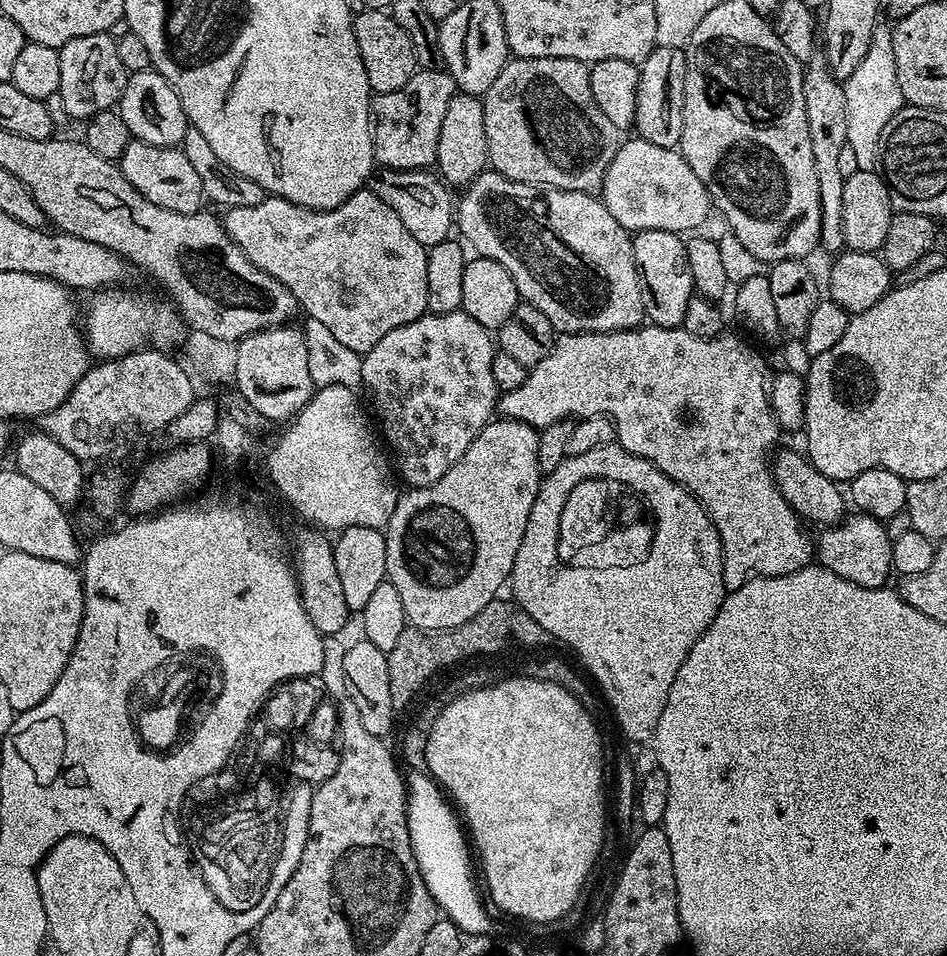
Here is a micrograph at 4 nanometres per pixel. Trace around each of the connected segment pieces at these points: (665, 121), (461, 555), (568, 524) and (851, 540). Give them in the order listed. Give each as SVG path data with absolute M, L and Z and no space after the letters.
M656 47L639 65L640 81L637 86L637 106L634 132L637 137L657 146L675 149L682 138L684 123L684 91L686 90L686 58L684 48Z
M493 419L438 482L421 488L409 487L408 493L397 499L388 527L383 529L386 578L398 589L402 610L406 610L411 627L425 632L457 628L470 622L478 610L501 595L500 587L509 583L514 558L518 558L518 546L522 546L522 534L526 534L526 522L530 522L530 510L534 510L538 498L542 479L538 466L539 437L539 431L526 422Z
M583 480L567 489L558 526L558 560L565 570L579 570L588 563L586 555L599 553L604 543L604 524L612 524L613 535L624 530L624 512L618 504L621 494L623 485L613 480Z
M852 514L821 532L824 533L820 540L818 536L814 544L819 567L828 568L838 574L838 578L846 578L858 586L883 588L889 583L888 576L893 575L892 541L887 537L887 530L881 521L873 516Z

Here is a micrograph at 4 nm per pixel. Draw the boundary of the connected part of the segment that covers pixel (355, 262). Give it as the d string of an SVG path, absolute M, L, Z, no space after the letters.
M372 191L355 192L342 206L321 212L268 194L258 206L227 209L222 223L242 254L246 254L258 270L278 278L278 282L294 294L299 311L305 312L307 319L322 322L322 326L327 326L334 338L349 350L368 352L385 334L390 334L390 330L398 330L398 326L406 326L406 322L414 322L428 312L428 248L406 230L394 210Z

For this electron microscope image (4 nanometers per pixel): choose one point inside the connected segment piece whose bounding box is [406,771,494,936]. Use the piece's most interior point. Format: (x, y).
(441, 848)

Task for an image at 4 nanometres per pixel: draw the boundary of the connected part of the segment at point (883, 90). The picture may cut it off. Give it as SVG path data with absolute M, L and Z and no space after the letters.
M877 23L866 50L866 58L858 62L854 74L843 81L846 94L846 138L850 150L854 150L854 159L858 161L861 172L877 171L880 163L880 139L882 129L898 110L905 107L906 101L898 86L898 66L894 66L894 42L892 28Z

